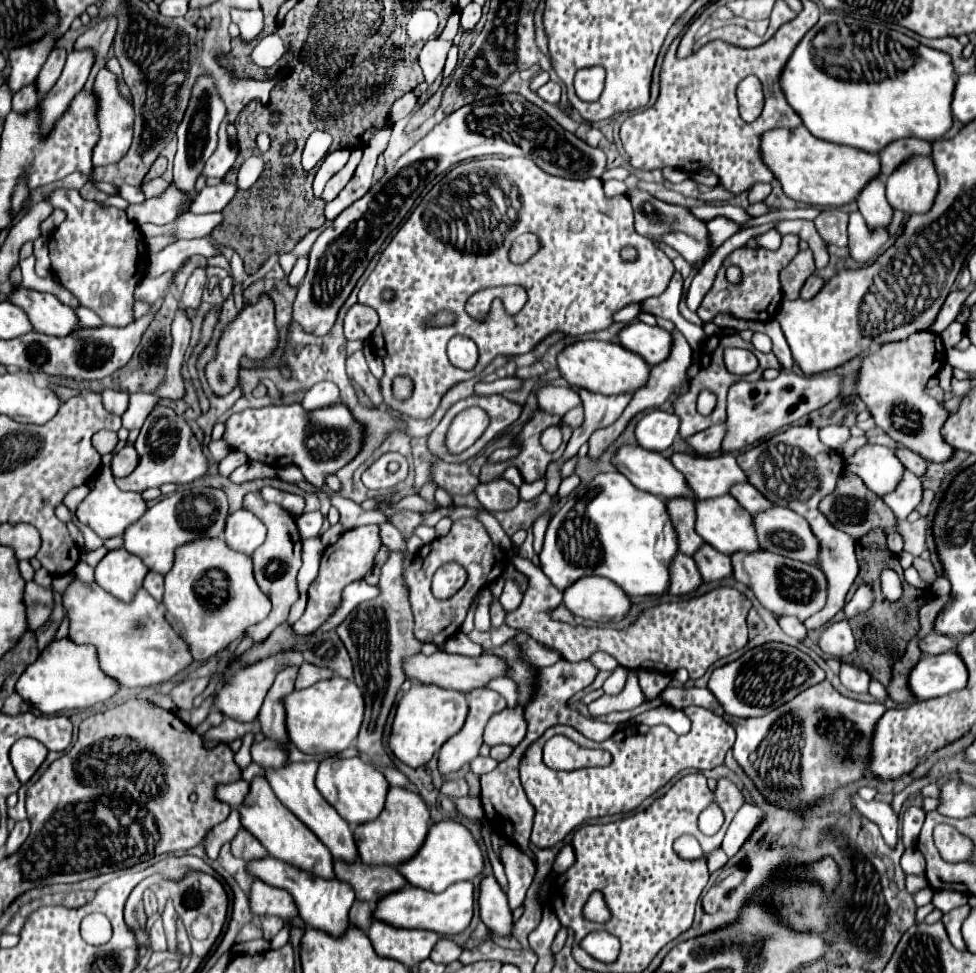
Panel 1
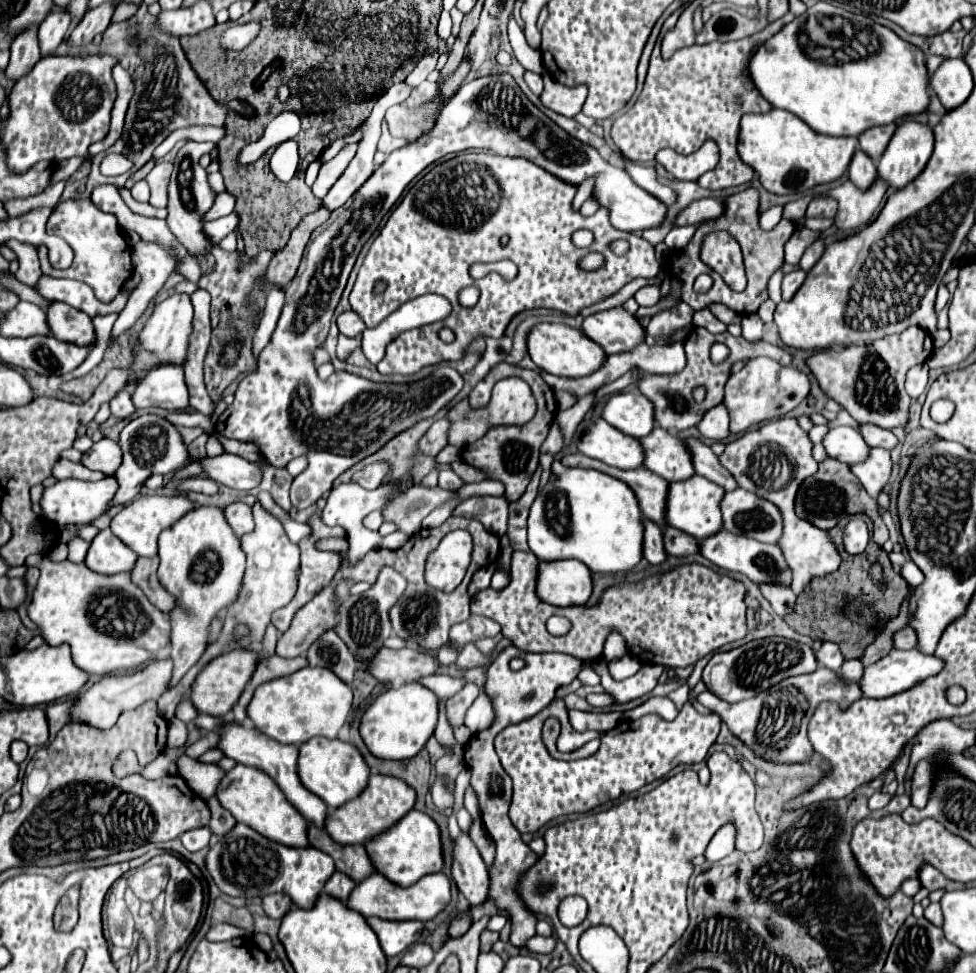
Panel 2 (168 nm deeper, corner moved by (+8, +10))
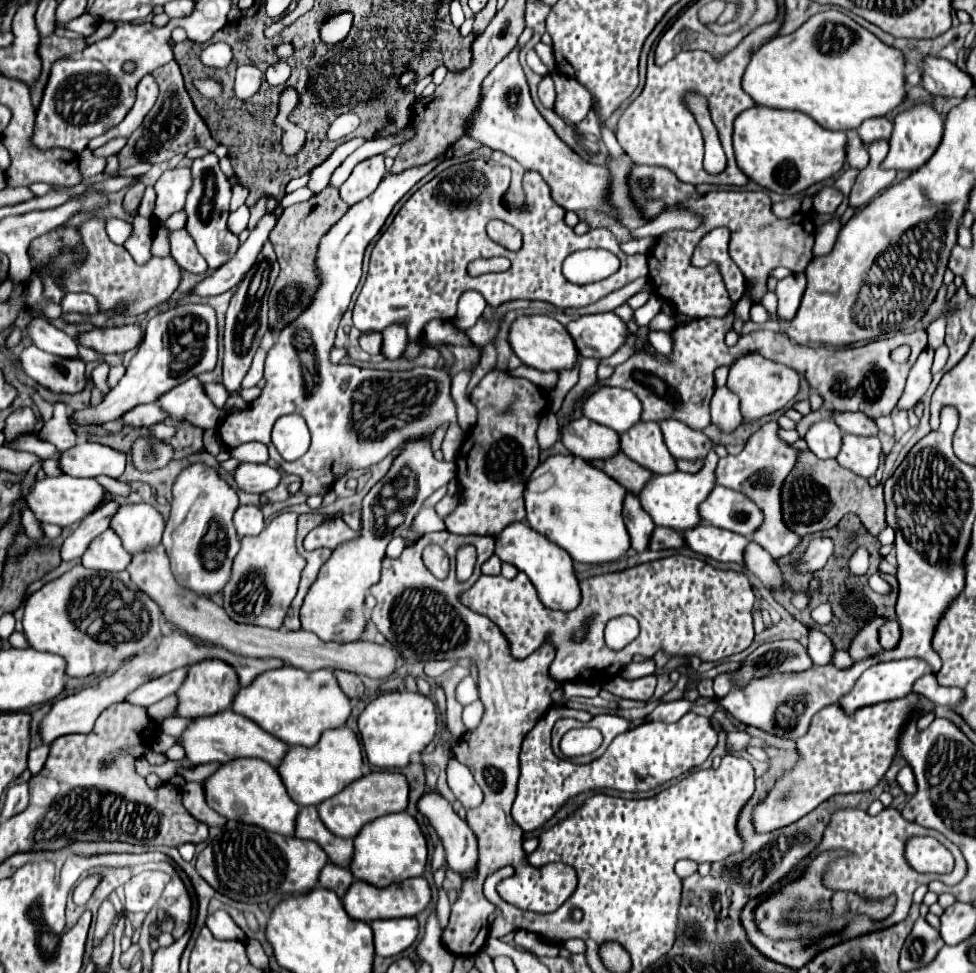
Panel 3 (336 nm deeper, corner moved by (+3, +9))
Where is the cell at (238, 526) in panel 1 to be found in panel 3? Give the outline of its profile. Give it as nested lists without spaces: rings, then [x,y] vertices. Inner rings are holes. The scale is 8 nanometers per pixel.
[[[238,506],[234,514],[234,524],[238,530],[238,536],[256,536],[264,530],[264,516],[258,506]]]

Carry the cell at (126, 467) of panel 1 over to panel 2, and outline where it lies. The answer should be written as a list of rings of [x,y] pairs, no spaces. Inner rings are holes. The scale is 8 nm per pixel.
[[[101,439],[93,443],[93,447],[83,455],[81,463],[93,471],[101,471],[105,475],[113,475],[121,465],[121,447],[117,441]]]

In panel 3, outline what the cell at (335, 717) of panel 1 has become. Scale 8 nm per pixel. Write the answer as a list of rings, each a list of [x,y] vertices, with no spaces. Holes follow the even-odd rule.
[[[284,666],[256,676],[248,688],[240,688],[230,706],[232,712],[254,720],[262,730],[270,732],[288,746],[314,746],[328,728],[340,728],[350,716],[350,700],[340,690],[330,670],[304,672]]]

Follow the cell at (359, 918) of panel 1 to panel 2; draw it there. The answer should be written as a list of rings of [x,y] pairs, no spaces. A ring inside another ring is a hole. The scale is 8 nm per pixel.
[[[335,871],[333,877],[327,881],[327,885],[323,887],[323,891],[327,895],[331,895],[331,897],[343,901],[343,903],[347,903],[347,899],[349,899],[349,895],[351,895],[353,889],[355,889],[355,881],[349,879],[347,875],[339,873],[339,871]]]

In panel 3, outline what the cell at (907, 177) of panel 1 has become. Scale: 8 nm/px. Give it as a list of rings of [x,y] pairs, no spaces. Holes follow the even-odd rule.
[[[920,102],[908,110],[902,110],[894,118],[894,132],[890,136],[890,152],[884,160],[884,168],[894,168],[894,170],[908,170],[914,172],[922,164],[930,160],[930,156],[936,152],[940,140],[942,140],[942,130],[944,122],[942,116],[934,110],[932,104]]]

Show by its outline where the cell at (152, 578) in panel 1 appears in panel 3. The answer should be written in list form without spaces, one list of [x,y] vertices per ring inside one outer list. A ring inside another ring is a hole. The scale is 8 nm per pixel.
[[[158,544],[156,548],[148,548],[144,552],[138,552],[132,556],[132,562],[126,568],[130,572],[132,582],[146,592],[162,610],[162,614],[166,616],[166,620],[170,620],[178,630],[214,644],[214,646],[222,646],[234,654],[240,656],[252,656],[252,658],[280,658],[290,666],[296,666],[300,670],[320,670],[320,668],[328,668],[328,670],[346,670],[346,672],[354,672],[354,674],[364,674],[370,678],[388,678],[392,674],[392,670],[396,668],[396,658],[398,652],[384,644],[374,644],[374,642],[366,642],[366,640],[358,640],[358,642],[348,642],[348,644],[338,644],[338,642],[322,642],[316,634],[306,632],[306,630],[272,630],[272,628],[262,628],[262,626],[248,626],[248,624],[238,624],[234,620],[228,618],[228,614],[224,612],[224,608],[220,608],[218,604],[214,604],[208,596],[200,596],[184,586],[180,586],[170,570],[170,560],[168,554],[164,552],[164,546]]]

